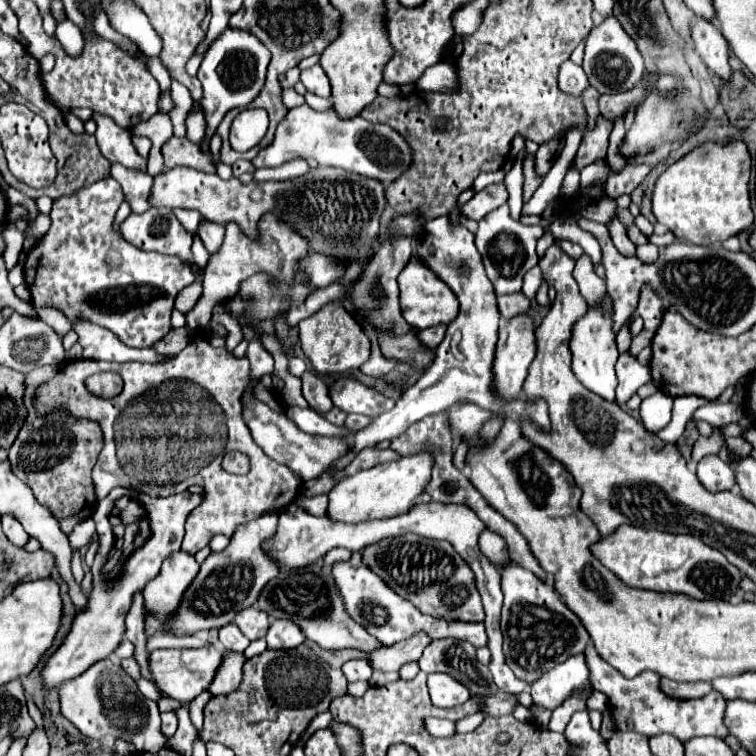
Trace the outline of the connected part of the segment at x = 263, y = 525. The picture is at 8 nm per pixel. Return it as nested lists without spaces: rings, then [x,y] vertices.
[[[263,514],[253,522],[241,524],[223,552],[211,552],[203,562],[197,578],[191,582],[189,592],[185,592],[181,612],[177,612],[177,622],[173,622],[173,630],[169,634],[195,634],[199,630],[221,628],[233,622],[241,610],[249,608],[257,600],[257,594],[265,582],[275,578],[281,570],[279,562],[263,550],[263,542],[273,538],[275,532],[277,514]]]

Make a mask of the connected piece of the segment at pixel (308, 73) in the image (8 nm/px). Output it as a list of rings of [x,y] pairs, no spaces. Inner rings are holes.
[[[315,64],[307,70],[301,72],[301,82],[305,84],[305,88],[317,96],[329,98],[331,96],[331,86],[329,86],[329,78],[325,74],[325,70],[321,70],[321,64]]]

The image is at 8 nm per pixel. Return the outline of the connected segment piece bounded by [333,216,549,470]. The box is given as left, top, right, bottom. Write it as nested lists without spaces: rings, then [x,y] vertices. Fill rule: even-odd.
[[[439,216],[433,220],[427,220],[423,226],[423,238],[417,248],[417,256],[423,258],[423,262],[455,292],[459,300],[459,314],[453,322],[447,326],[447,334],[443,342],[435,350],[435,360],[431,368],[425,370],[425,374],[403,392],[403,396],[397,400],[395,408],[391,412],[385,412],[377,416],[367,428],[355,434],[355,446],[353,450],[341,458],[341,462],[335,462],[333,470],[339,470],[347,466],[361,448],[375,446],[379,440],[393,440],[395,436],[403,434],[413,422],[429,416],[447,412],[453,406],[461,404],[475,404],[483,410],[503,410],[509,416],[529,416],[537,426],[549,428],[549,414],[545,402],[527,404],[523,400],[503,404],[493,396],[493,374],[491,374],[491,362],[495,354],[495,342],[497,342],[497,326],[499,326],[499,310],[497,300],[493,294],[493,284],[485,276],[485,268],[481,262],[481,254],[475,250],[473,234],[465,226],[449,226],[449,218]]]

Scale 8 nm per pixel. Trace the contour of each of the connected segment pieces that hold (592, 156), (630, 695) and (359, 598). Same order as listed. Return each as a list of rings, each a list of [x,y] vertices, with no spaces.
[[[597,116],[597,124],[593,126],[593,130],[589,130],[583,136],[579,150],[571,162],[571,168],[581,170],[587,164],[593,164],[595,160],[603,160],[607,154],[607,148],[609,148],[611,130],[613,130],[613,122],[603,116]]]
[[[587,646],[585,660],[593,690],[607,694],[613,716],[617,718],[617,722],[625,722],[629,730],[641,732],[643,736],[657,736],[663,732],[679,738],[681,742],[689,742],[695,736],[717,736],[717,738],[729,736],[729,728],[725,726],[727,700],[715,690],[699,700],[675,700],[661,692],[659,674],[643,672],[635,678],[625,678],[619,670],[607,664],[593,646]]]
[[[353,552],[353,556],[349,560],[335,562],[331,566],[331,572],[333,572],[333,580],[337,584],[337,590],[343,598],[345,612],[357,624],[361,624],[373,638],[377,638],[383,646],[393,646],[395,642],[401,642],[419,630],[429,632],[431,638],[453,636],[453,638],[463,638],[463,640],[471,642],[475,648],[487,646],[485,624],[479,624],[479,622],[475,622],[475,624],[473,622],[445,622],[445,620],[435,620],[435,618],[421,614],[411,602],[407,602],[405,598],[399,598],[381,578],[377,578],[377,574],[373,570],[369,570],[369,566],[363,562],[363,552]]]

